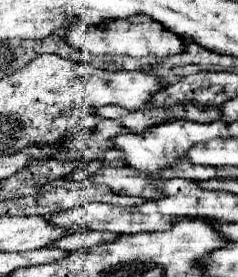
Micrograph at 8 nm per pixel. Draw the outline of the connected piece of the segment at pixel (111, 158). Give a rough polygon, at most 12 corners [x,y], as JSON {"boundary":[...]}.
{"boundary":[[109,150],[103,160],[93,162],[93,172],[103,166],[123,168],[125,154],[117,150]]}

